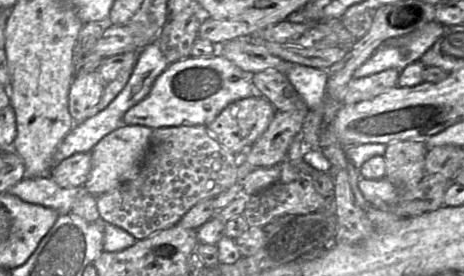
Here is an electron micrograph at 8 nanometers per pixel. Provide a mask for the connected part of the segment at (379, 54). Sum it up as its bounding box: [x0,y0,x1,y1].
[353,20,446,78]

